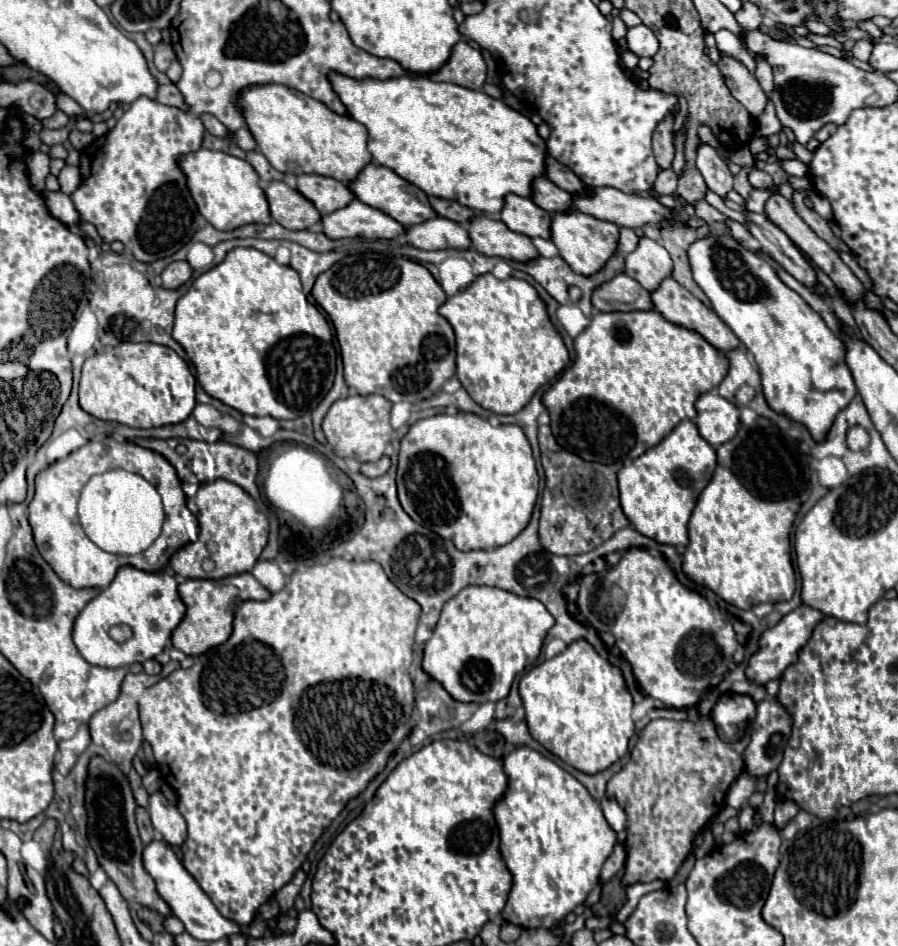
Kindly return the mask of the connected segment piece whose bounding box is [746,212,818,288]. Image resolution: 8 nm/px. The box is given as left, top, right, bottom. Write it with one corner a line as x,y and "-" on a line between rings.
746,212
746,218
748,218
748,230
762,244
762,252
772,256
780,266
784,266
804,286
812,288
818,282
816,272
808,266
808,262
796,250
792,240
778,226
774,226
764,214

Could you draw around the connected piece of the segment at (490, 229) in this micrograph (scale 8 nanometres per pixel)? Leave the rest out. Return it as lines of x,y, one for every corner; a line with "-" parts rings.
484,214
470,220
468,234
472,238
472,248
484,256
496,256
508,262
524,262
532,260
532,256
540,256
528,236
516,234
504,222

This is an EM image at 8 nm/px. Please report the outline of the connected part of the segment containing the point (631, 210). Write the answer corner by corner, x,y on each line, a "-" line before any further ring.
594,188
594,196
574,196
576,210
600,220
614,222
624,228
642,228
646,224
664,222
672,216
672,208
666,208
652,196
624,194
616,188

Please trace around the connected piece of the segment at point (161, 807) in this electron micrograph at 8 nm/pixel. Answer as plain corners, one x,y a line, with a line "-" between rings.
156,792
150,796
150,806
148,806
154,830
166,840
170,846
182,846
184,836
186,836
186,822
172,806
162,792

